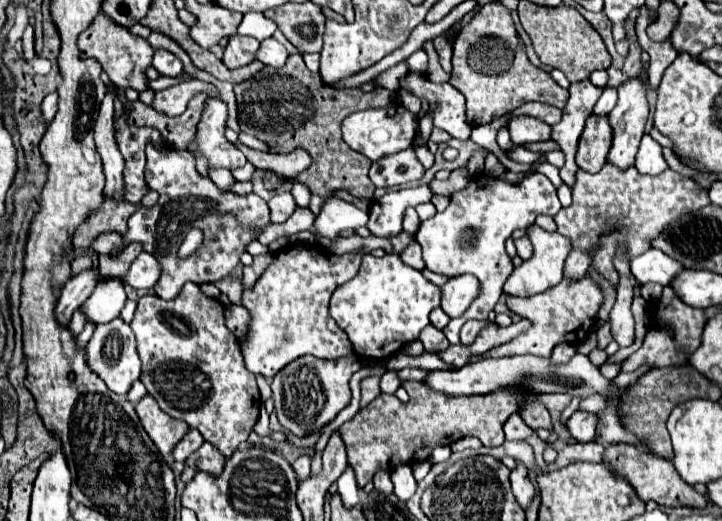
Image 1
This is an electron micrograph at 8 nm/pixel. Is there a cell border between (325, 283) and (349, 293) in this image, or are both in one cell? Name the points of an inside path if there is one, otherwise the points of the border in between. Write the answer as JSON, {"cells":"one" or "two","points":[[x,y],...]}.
{"cells":"two","points":[[355,353],[348,335],[330,316],[329,301],[338,286],[344,285],[348,280],[356,277],[363,254]]}

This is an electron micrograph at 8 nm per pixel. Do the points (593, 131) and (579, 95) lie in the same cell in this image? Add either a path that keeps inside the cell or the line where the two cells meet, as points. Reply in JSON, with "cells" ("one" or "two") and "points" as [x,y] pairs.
{"cells":"two","points":[[579,169],[575,161],[577,145],[582,135],[585,121],[587,121],[587,117],[592,113]]}

